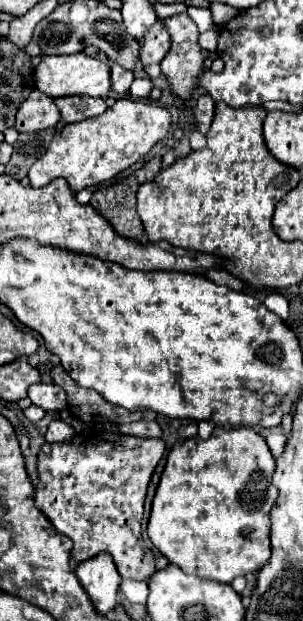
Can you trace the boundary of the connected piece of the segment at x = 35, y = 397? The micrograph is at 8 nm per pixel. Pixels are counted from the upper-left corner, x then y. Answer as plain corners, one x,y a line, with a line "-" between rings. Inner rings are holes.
33,384
29,388
29,398
35,406
41,406
45,412
65,410
65,392
57,384

